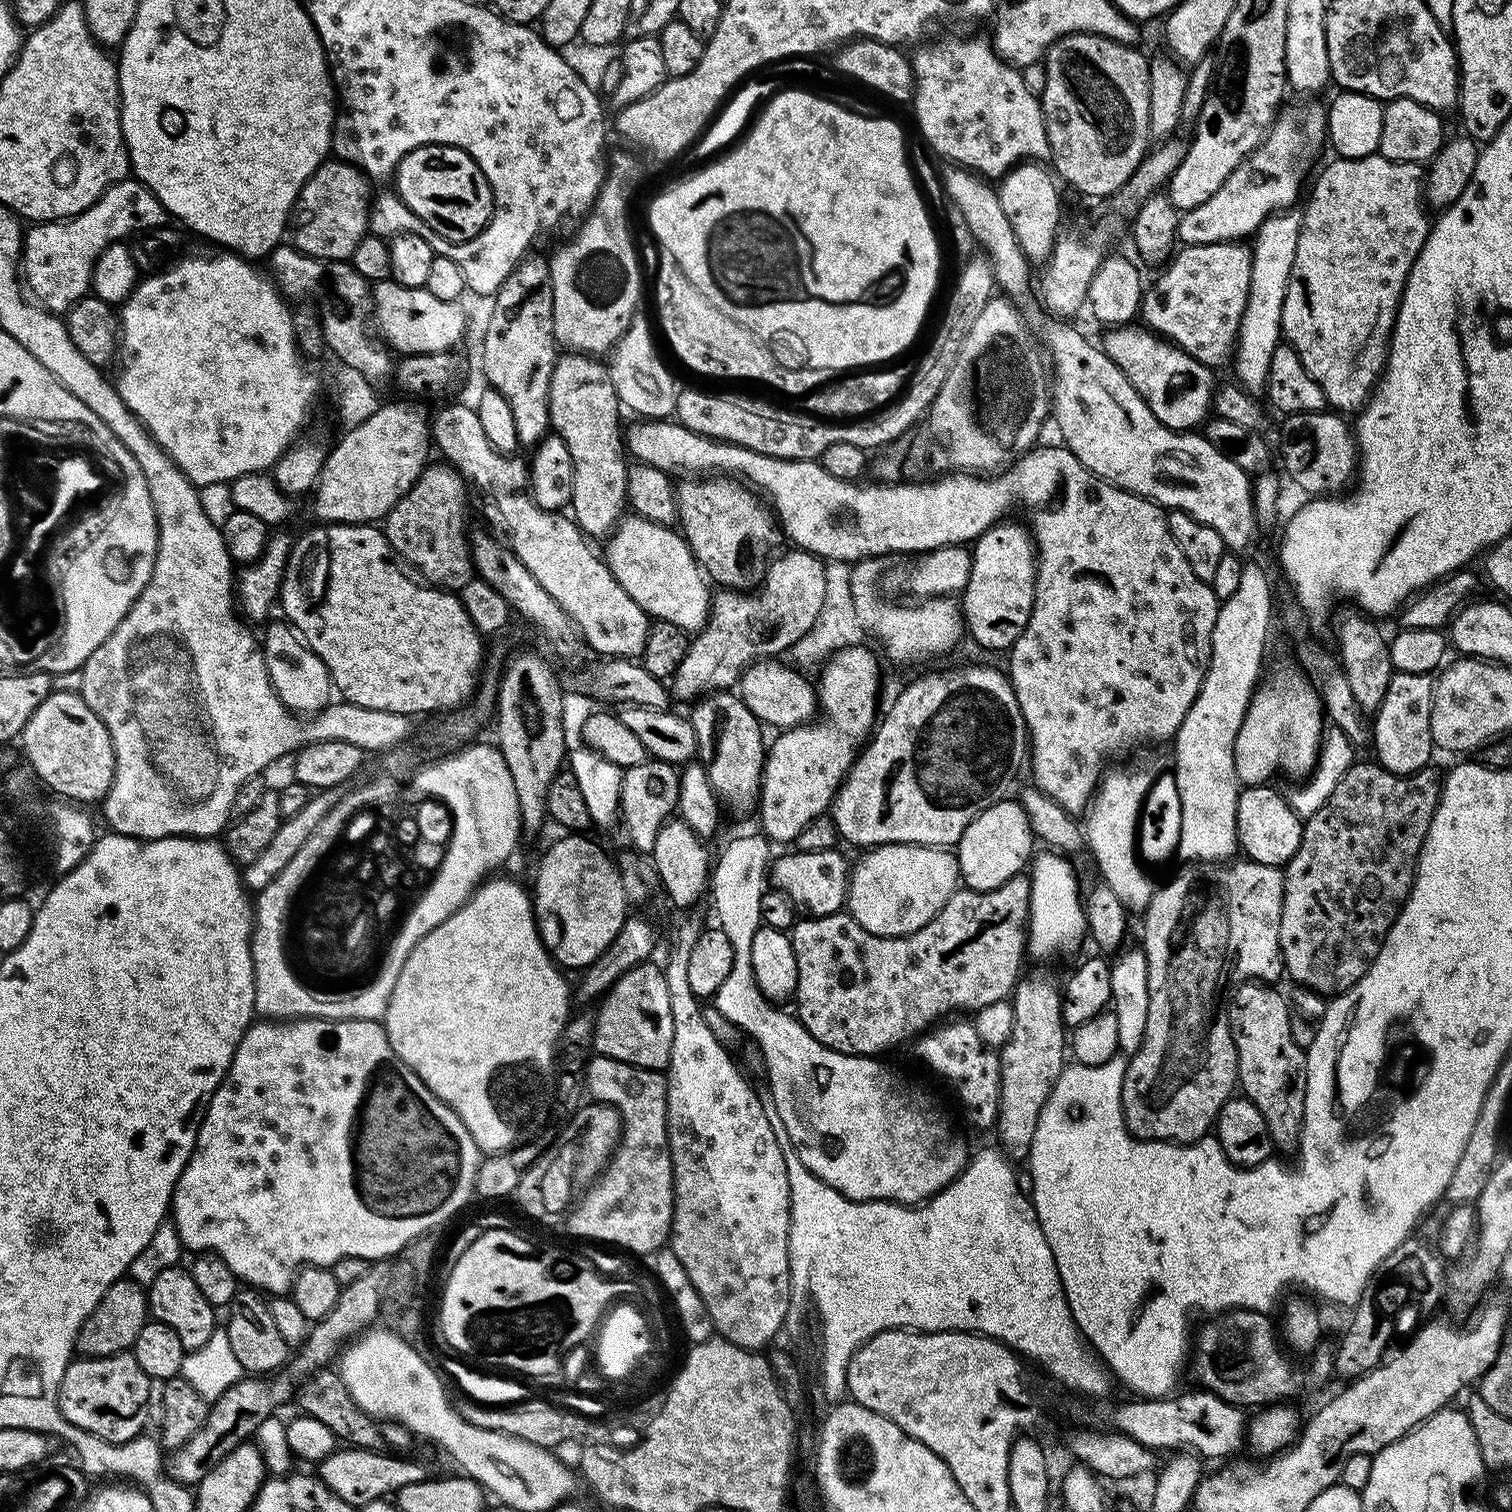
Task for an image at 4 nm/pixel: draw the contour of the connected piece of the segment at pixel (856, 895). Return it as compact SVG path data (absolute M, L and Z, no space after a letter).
M878 844L875 848L867 849L861 856L864 857L857 864L855 861L850 868L846 908L860 925L866 930L870 930L870 934L878 934L879 936L905 936L922 926L926 926L926 922L933 920L938 914L938 910L942 910L944 903L952 897L953 892L957 891L958 885L961 883L960 863L956 861L955 851L949 850L944 846L929 848L927 844Z

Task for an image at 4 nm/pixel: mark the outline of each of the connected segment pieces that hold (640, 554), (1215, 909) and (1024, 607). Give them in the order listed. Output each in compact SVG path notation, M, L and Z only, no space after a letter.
M628 514L628 516L625 516L626 515L623 515L619 519L619 522L615 525L617 528L613 532L606 546L606 554L604 553L604 561L608 565L611 574L613 574L620 586L622 586L622 588L628 592L628 596L630 596L630 598L632 598L632 600L634 600L634 602L636 602L636 604L638 604L638 606L640 606L640 608L651 619L670 622L670 624L673 626L673 629L686 634L695 634L699 632L707 624L708 615L711 612L712 590L709 590L708 587L710 586L708 585L707 579L703 576L699 564L696 561L696 557L693 555L691 548L687 544L687 541L679 531L674 532L675 529L669 525L654 523L654 521L646 519L640 515Z
M1236 858L1231 862L1192 862L1173 878L1169 884L1155 889L1152 901L1143 909L1144 941L1142 947L1146 954L1146 974L1150 992L1150 1011L1146 1017L1146 1038L1142 1046L1128 1060L1128 1069L1122 1082L1122 1110L1124 1124L1137 1140L1171 1140L1177 1144L1190 1144L1209 1135L1215 1125L1216 1115L1227 1100L1233 1099L1238 1088L1236 1067L1238 1054L1228 1021L1228 1005L1234 989L1241 982L1276 982L1285 975L1284 960L1280 957L1280 919L1282 918L1282 894L1284 893L1284 873L1280 868L1256 864L1247 858Z
M1004 527L990 528L974 542L970 578L962 593L967 635L972 635L982 647L1001 653L1011 649L1022 630L1026 630L1036 589L1036 554L1029 533Z

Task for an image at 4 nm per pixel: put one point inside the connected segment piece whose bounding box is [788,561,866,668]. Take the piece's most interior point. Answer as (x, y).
(836, 625)

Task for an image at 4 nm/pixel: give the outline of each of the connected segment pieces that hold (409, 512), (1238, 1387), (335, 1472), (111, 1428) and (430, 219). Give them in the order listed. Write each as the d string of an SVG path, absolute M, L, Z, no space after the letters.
M432 462L425 467L410 491L384 517L382 531L393 553L423 583L460 594L474 578L467 508L470 492L451 464L439 463Z
M1234 1308L1219 1313L1215 1318L1209 1319L1212 1320L1209 1324L1202 1325L1200 1333L1197 1336L1195 1333L1194 1351L1190 1356L1190 1372L1192 1368L1193 1374L1200 1379L1199 1387L1245 1410L1275 1405L1277 1402L1287 1401L1284 1400L1287 1396L1298 1395L1304 1384L1304 1376L1296 1372L1295 1366L1288 1361L1289 1353L1284 1348L1285 1353L1280 1349L1282 1340L1278 1335L1277 1325L1272 1325L1272 1318L1269 1313L1256 1312L1253 1308Z
M351 1446L332 1451L324 1460L319 1461L320 1481L334 1494L338 1494L342 1502L363 1510L370 1502L395 1497L402 1490L402 1486L414 1486L414 1482L429 1479L430 1472L422 1465L415 1464L412 1460L403 1460L400 1456L387 1456L380 1451Z
M131 1351L120 1352L117 1356L89 1356L73 1359L66 1366L66 1374L62 1374L62 1382L58 1386L58 1406L66 1423L74 1428L81 1428L98 1438L107 1440L109 1444L124 1444L145 1431L144 1423L148 1420L148 1399L153 1399L153 1381L138 1366Z
M438 143L416 147L396 167L393 182L403 207L426 222L431 231L442 232L451 244L469 241L492 221L495 212L492 187L474 158L461 148Z

